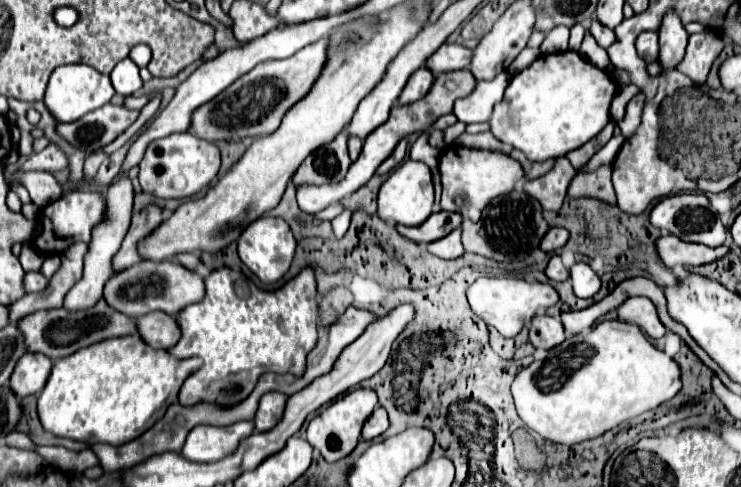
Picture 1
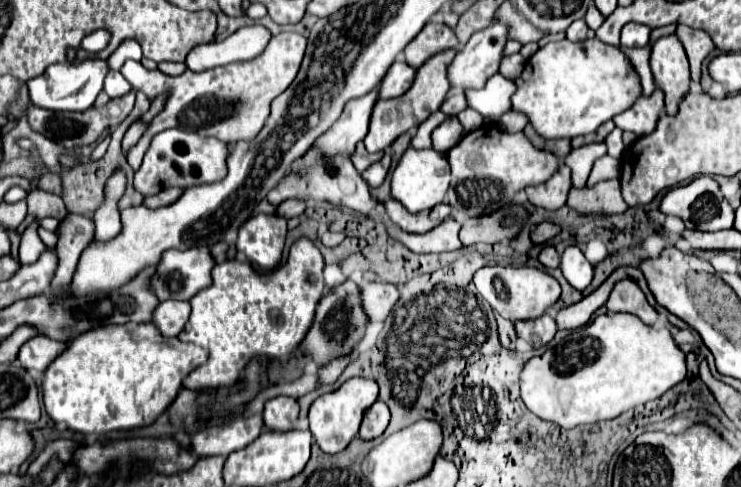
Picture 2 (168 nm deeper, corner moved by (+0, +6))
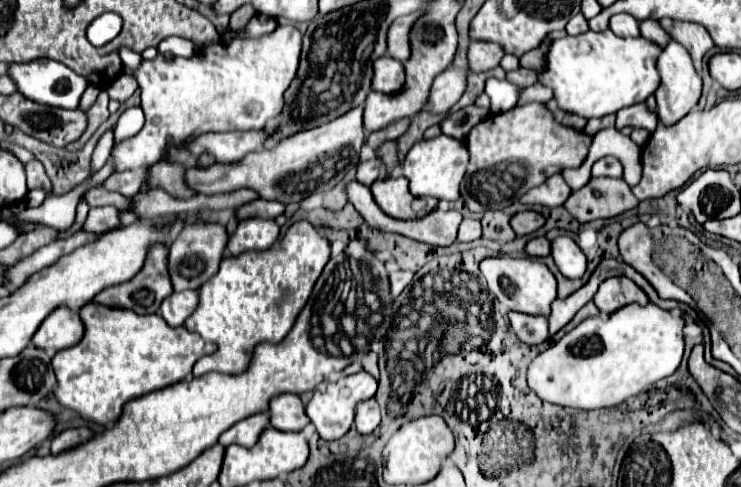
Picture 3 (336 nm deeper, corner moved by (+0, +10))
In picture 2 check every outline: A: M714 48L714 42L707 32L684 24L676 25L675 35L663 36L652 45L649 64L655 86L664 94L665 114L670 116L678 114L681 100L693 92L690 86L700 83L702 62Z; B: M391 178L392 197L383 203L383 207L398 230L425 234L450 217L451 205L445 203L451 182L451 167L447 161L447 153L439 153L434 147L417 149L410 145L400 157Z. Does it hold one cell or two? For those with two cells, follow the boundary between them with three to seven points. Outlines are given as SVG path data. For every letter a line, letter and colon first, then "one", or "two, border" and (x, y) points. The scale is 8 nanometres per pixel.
A: two, border (675, 35), (685, 51), (691, 80), (694, 84)
B: two, border (390, 197), (397, 199), (410, 212), (428, 209), (440, 202), (444, 203)

